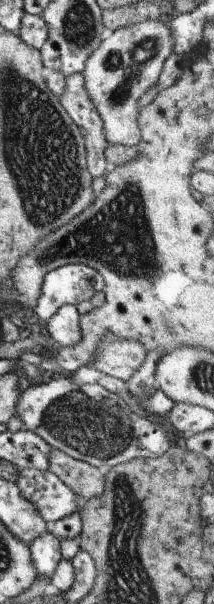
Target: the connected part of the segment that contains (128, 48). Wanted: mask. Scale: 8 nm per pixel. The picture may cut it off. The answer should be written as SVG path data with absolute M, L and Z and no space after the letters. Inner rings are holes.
M155 19L119 27L106 34L99 48L93 51L86 62L81 74L89 96L104 122L106 139L111 144L137 147L142 141L137 101L153 84L157 84L164 60L174 54L174 38L169 22L171 19Z

